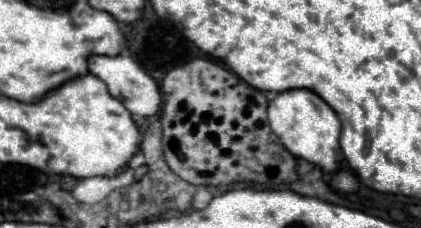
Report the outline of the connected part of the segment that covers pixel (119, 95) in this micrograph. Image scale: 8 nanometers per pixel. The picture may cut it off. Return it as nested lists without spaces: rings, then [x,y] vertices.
[[[93,54],[87,58],[87,66],[89,66],[89,72],[97,78],[101,78],[107,88],[109,88],[109,94],[117,100],[123,102],[123,106],[131,112],[131,114],[139,114],[139,116],[151,116],[159,110],[159,104],[161,104],[161,94],[159,94],[159,86],[157,82],[147,74],[143,72],[143,68],[131,58],[131,56],[123,56],[123,54],[117,54],[117,56],[103,56],[103,54]]]

